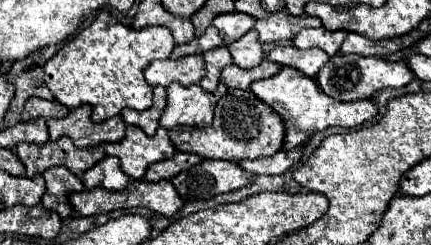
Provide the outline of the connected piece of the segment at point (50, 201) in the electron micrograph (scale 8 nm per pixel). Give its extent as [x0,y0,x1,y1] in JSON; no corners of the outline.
[42,167,82,219]

